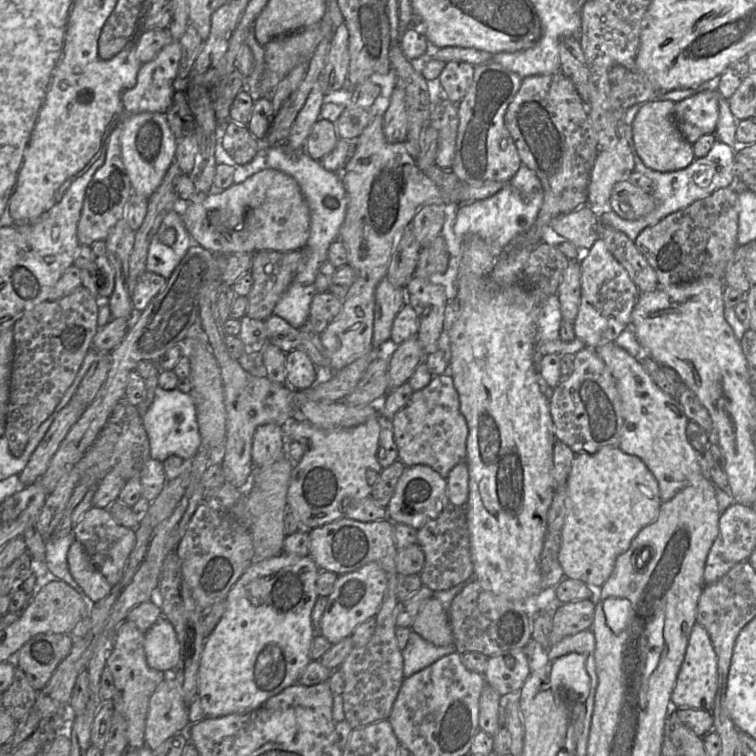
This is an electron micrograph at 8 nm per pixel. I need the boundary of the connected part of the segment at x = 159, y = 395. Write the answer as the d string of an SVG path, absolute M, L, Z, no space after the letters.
M157 386L153 402L142 420L149 439L150 456L153 459L163 462L171 455L179 456L183 460L192 459L202 446L196 403L191 394L178 389L165 390Z

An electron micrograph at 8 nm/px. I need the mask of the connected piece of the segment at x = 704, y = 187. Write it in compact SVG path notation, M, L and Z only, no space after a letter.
M720 97L719 118L715 130L716 141L712 148L706 156L697 158L688 167L673 172L658 172L652 169L649 170L649 168L644 165L635 149L632 128L629 125L627 129L627 136L632 147L631 153L635 163L635 171L642 173L653 181L655 185L653 195L656 200L656 207L651 213L637 220L624 220L613 211L606 210L605 212L597 215L599 222L623 232L632 241L635 241L637 236L645 228L656 225L667 215L686 208L696 200L705 198L718 189L727 188L733 185L736 182L735 154L736 149L739 146L736 139L736 129L740 121L741 120L736 119L732 114L728 100Z

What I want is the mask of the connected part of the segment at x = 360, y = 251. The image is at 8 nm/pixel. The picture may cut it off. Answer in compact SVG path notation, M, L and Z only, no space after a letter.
M375 112L362 134L353 142L353 151L342 168L348 204L339 239L347 250L347 264L355 271L355 280L342 300L338 315L321 332L333 371L339 371L373 347L375 290L387 276L391 255L413 217L428 204L458 206L495 195L507 182L486 182L472 186L461 182L454 187L439 187L417 164L405 142L390 143L383 132L383 117Z

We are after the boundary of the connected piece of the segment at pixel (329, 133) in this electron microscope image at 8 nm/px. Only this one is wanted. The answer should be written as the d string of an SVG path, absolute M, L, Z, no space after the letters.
M320 117L313 125L303 150L314 160L320 161L334 149L339 138L335 123Z

